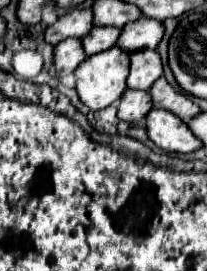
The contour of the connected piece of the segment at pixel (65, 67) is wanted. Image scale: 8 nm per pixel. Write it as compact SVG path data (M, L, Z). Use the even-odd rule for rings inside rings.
M66 38L66 42L60 42L54 48L54 68L58 78L72 74L84 60L86 60L86 52L82 48L80 38Z

